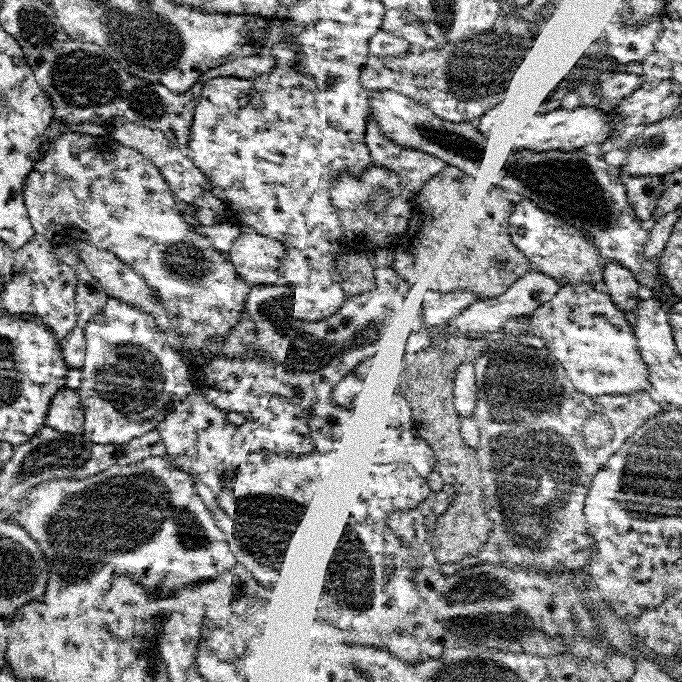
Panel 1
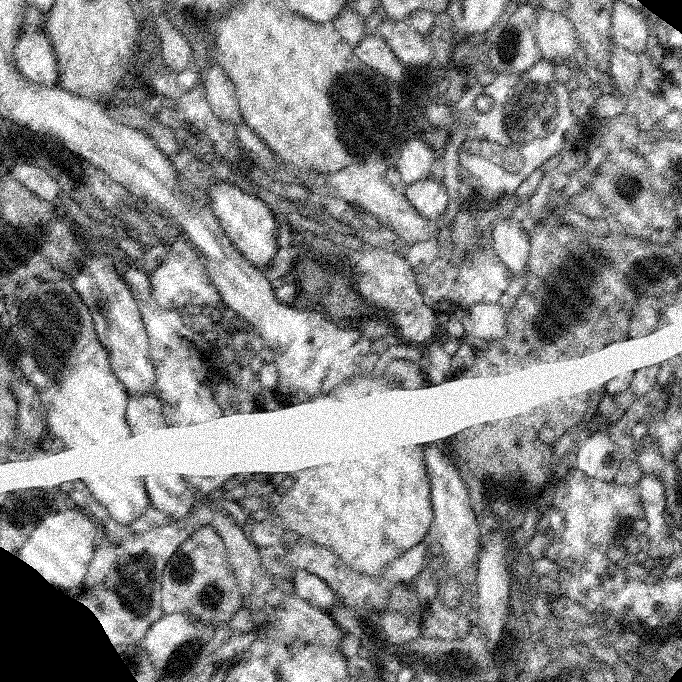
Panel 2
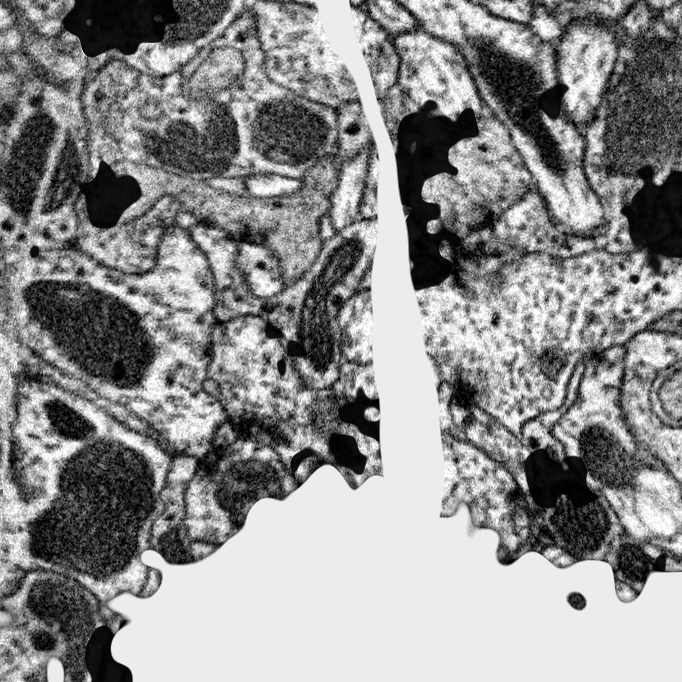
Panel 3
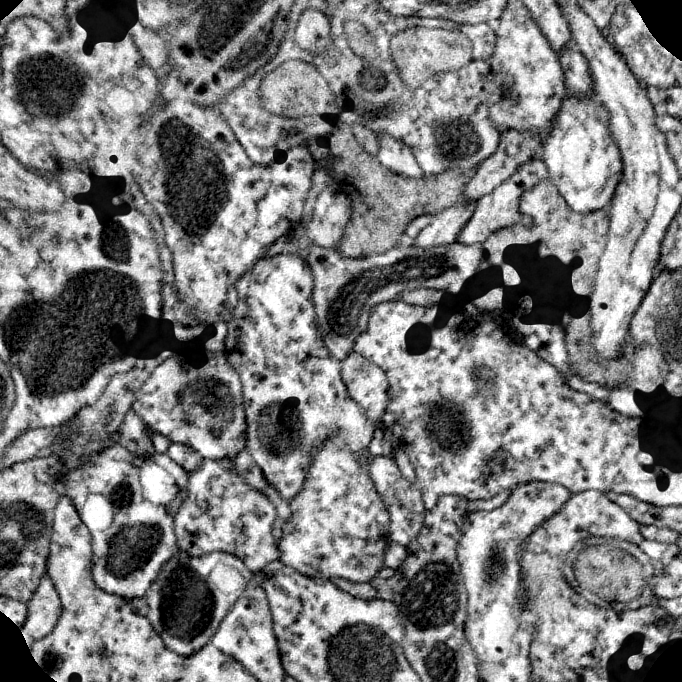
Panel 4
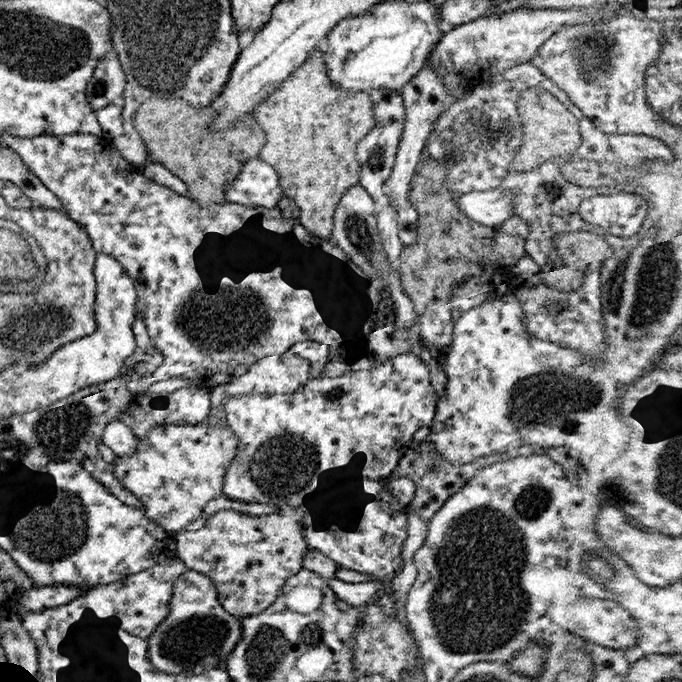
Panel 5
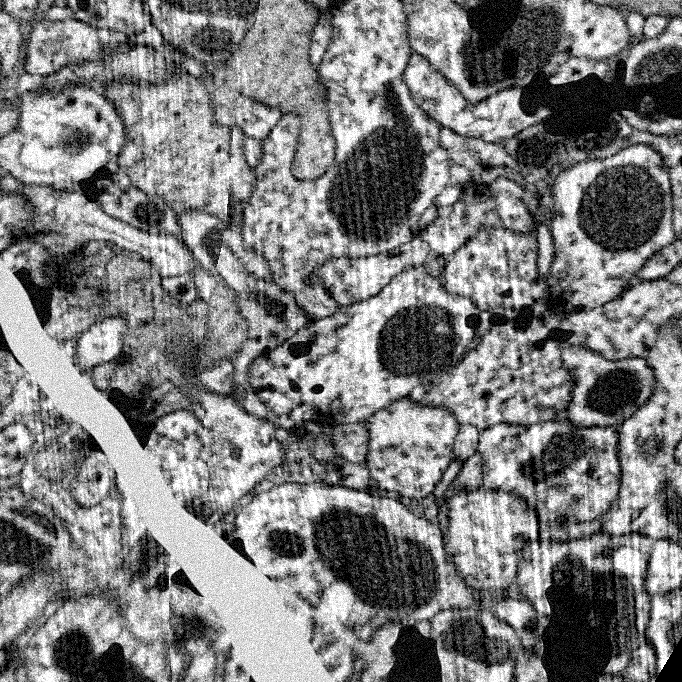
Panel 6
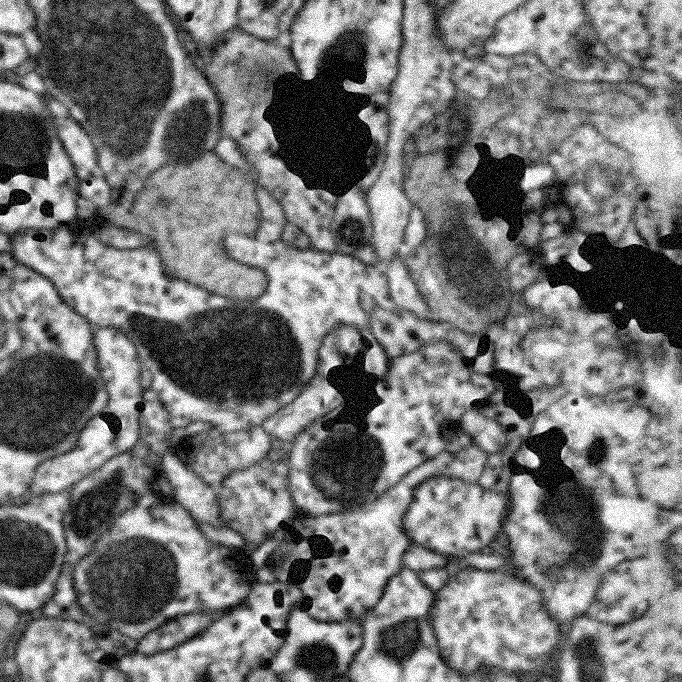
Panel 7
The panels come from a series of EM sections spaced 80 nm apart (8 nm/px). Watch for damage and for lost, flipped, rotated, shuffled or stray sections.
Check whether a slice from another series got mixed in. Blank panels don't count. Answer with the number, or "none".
2

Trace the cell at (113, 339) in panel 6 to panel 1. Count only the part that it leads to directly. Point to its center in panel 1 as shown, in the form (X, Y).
(465, 392)

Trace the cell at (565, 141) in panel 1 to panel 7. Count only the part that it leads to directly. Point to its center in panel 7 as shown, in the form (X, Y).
(206, 0)

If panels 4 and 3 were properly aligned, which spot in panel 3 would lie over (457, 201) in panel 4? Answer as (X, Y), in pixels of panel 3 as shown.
(338, 181)

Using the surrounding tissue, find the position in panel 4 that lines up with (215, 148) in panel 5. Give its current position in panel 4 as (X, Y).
(591, 339)

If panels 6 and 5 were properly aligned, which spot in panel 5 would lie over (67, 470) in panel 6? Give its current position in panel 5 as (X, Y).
(560, 279)

